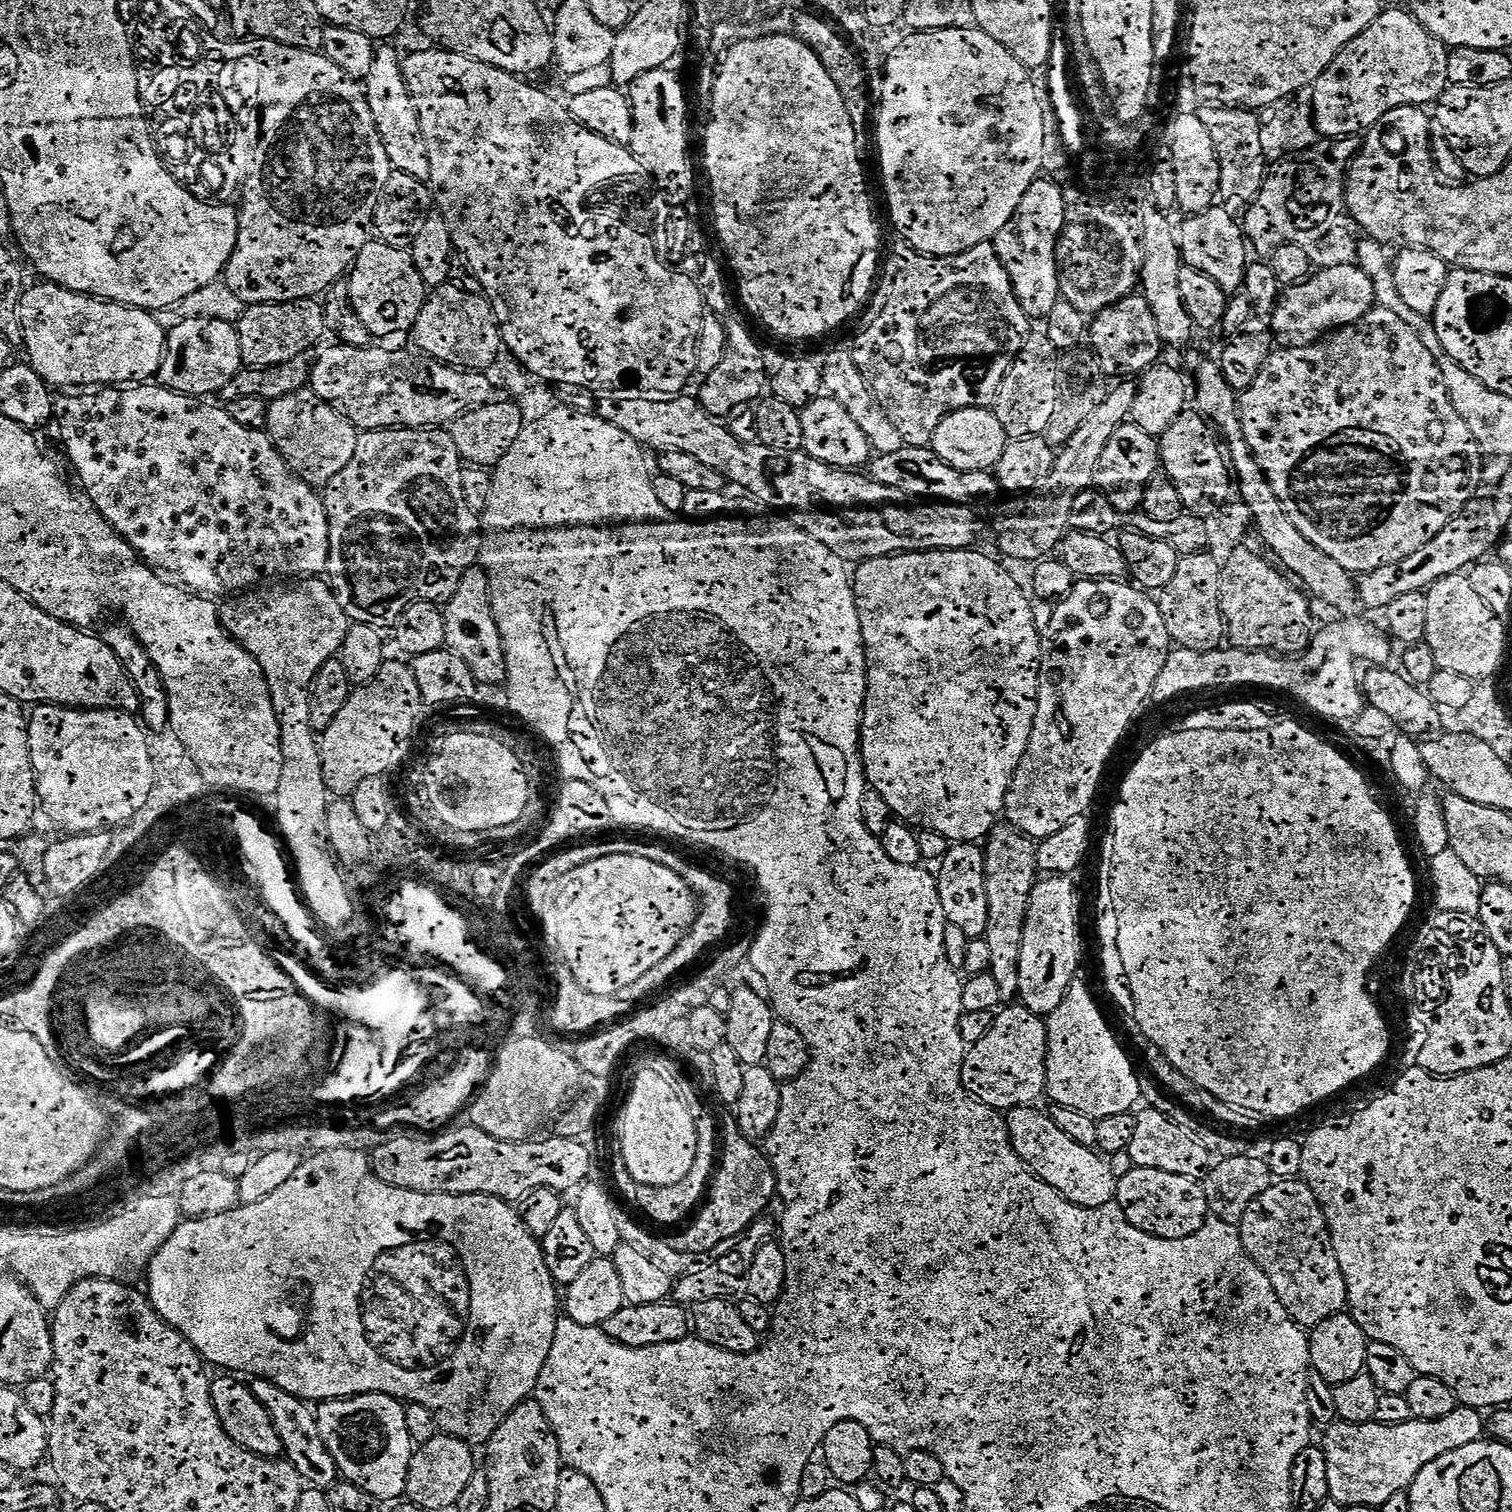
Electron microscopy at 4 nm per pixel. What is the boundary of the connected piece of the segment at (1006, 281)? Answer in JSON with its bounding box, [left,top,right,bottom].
[850,242,1030,448]

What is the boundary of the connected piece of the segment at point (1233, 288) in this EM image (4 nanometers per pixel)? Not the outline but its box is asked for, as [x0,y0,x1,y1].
[1178,206,1250,293]

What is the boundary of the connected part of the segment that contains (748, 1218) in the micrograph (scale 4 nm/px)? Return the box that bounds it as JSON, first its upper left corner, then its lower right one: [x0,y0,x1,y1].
[667,1118,777,1258]

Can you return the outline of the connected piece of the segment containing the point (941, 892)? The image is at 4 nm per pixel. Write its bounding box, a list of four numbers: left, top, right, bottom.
[935,842,990,941]

